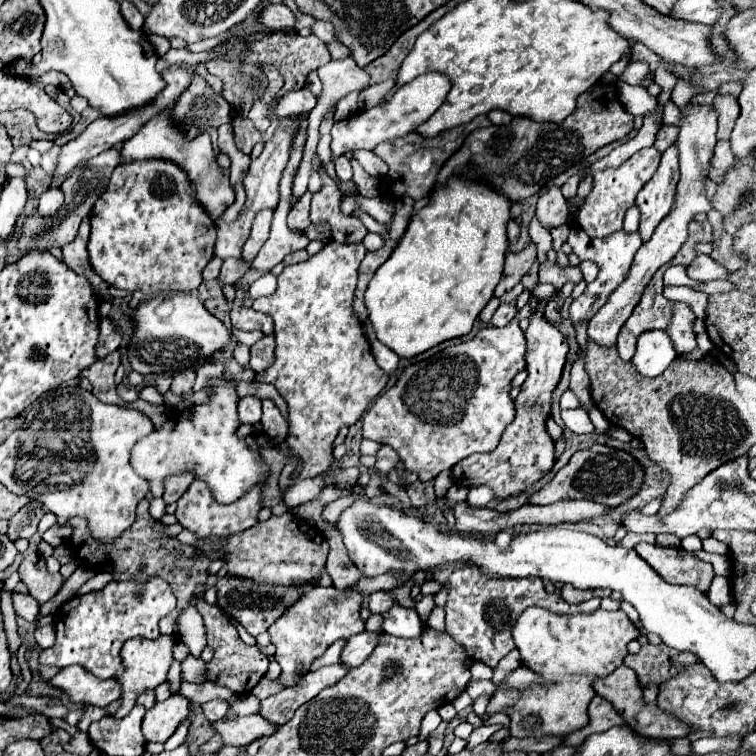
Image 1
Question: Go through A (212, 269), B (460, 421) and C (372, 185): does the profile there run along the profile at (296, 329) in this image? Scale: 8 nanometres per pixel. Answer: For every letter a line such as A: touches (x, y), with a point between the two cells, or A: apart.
A: apart
B: touches (367, 408)
C: apart

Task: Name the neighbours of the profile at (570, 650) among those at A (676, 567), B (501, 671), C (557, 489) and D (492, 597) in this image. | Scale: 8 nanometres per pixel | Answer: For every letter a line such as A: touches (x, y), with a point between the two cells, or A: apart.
A: apart
B: touches (519, 653)
C: apart
D: touches (551, 611)

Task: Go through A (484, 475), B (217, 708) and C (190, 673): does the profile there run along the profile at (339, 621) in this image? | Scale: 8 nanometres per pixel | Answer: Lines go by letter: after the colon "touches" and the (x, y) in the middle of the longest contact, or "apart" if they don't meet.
A: apart
B: apart
C: apart

